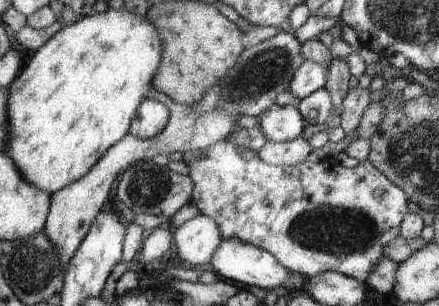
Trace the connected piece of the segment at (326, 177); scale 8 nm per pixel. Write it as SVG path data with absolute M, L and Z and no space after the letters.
M226 139L217 141L216 144L208 146L202 152L204 152L202 158L192 160L192 162L186 164L190 169L188 176L195 182L195 190L191 195L191 202L194 202L198 213L210 215L211 218L216 220L223 239L242 240L242 242L252 244L252 246L259 247L261 250L266 250L274 255L283 264L284 268L288 268L288 270L292 270L292 272L296 272L306 278L313 278L316 277L316 274L324 272L336 272L354 278L359 282L365 282L366 278L370 276L372 268L380 262L380 258L384 257L387 246L399 237L403 220L409 213L408 203L410 200L406 192L402 188L395 186L374 163L368 160L362 160L357 166L350 169L344 168L340 163L336 164L334 166L334 174L332 174L332 168L326 162L314 164L314 162L307 161L302 162L302 164L294 164L293 166L270 165L258 158L258 152L242 148L242 146L236 146L234 142L229 142Z

